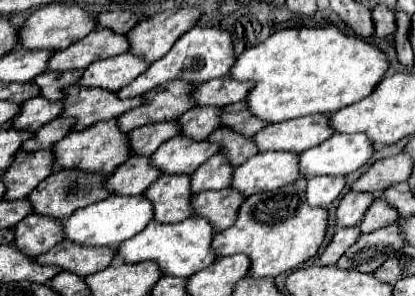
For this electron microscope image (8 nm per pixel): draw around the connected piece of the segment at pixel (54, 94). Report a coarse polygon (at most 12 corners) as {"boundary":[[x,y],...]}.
{"boundary":[[45,71],[33,79],[49,101],[65,99],[65,87],[77,83],[83,71]]}

